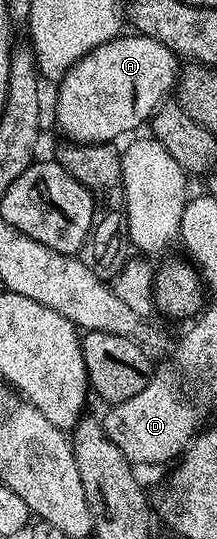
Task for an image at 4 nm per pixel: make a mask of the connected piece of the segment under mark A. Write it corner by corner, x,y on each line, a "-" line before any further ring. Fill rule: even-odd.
123,33
117,39
92,49
57,84
54,119
67,140
75,143
109,143
145,124
171,98
180,74
180,59
172,49
147,35

